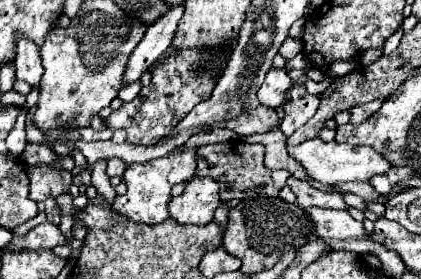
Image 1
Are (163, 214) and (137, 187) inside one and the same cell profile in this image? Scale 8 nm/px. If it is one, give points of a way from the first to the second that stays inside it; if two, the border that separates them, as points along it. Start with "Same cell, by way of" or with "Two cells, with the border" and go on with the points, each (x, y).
Same cell, by way of (135, 200)

